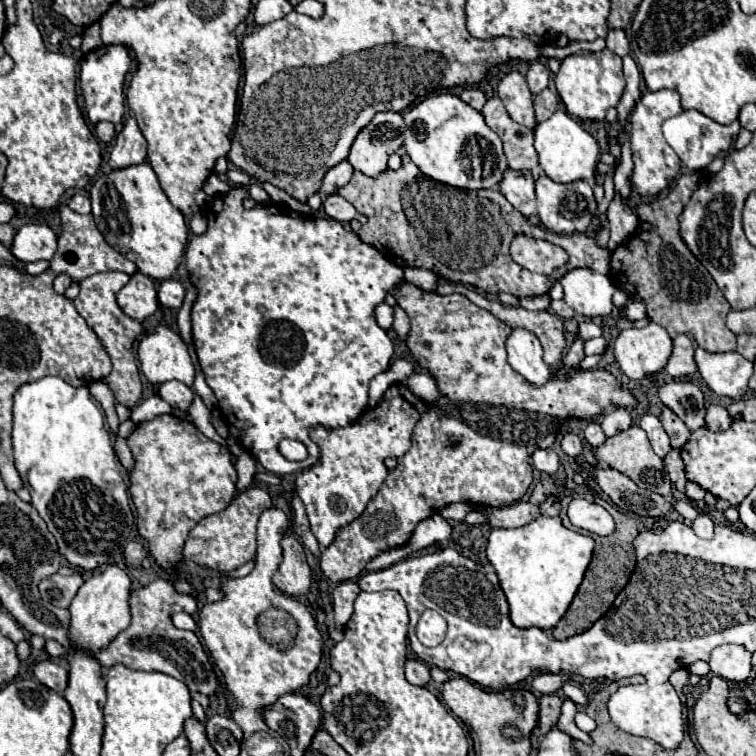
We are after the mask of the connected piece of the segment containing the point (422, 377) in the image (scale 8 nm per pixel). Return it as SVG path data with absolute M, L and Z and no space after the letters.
M415 372L411 376L407 376L403 380L403 384L421 400L425 402L435 402L435 396L439 396L439 390L435 388L435 380L431 380L431 376L427 376L425 372Z

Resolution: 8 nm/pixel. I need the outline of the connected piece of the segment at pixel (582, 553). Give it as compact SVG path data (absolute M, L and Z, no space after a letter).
M539 516L521 528L491 530L485 554L495 568L501 590L509 602L511 622L517 628L555 628L583 580L591 552L593 538L565 528L561 518Z

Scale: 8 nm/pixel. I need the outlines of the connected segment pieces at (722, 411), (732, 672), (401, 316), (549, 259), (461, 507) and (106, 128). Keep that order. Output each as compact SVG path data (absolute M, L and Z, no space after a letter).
M709 406L707 414L705 414L705 428L711 432L719 432L719 430L727 430L731 426L731 416L727 412L727 408L723 406Z
M717 646L709 660L711 674L727 682L745 682L751 672L751 652L739 646Z
M395 306L395 322L393 322L393 330L397 332L399 340L405 340L407 332L409 332L409 318L407 318L407 314L403 312L403 308L399 308L399 306Z
M517 236L511 242L511 256L519 266L537 274L551 274L567 262L563 248L527 236Z
M459 502L459 504L449 504L447 508L439 510L439 514L441 514L445 520L463 520L471 510L473 510L473 508L471 508L469 504Z
M99 122L95 126L95 136L101 142L111 142L111 138L115 136L115 126L113 124L107 124L107 122Z

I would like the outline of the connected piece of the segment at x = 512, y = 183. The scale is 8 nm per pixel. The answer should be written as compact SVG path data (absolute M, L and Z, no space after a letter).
M505 172L501 194L525 216L531 218L537 214L535 210L535 184L527 180L523 172Z

